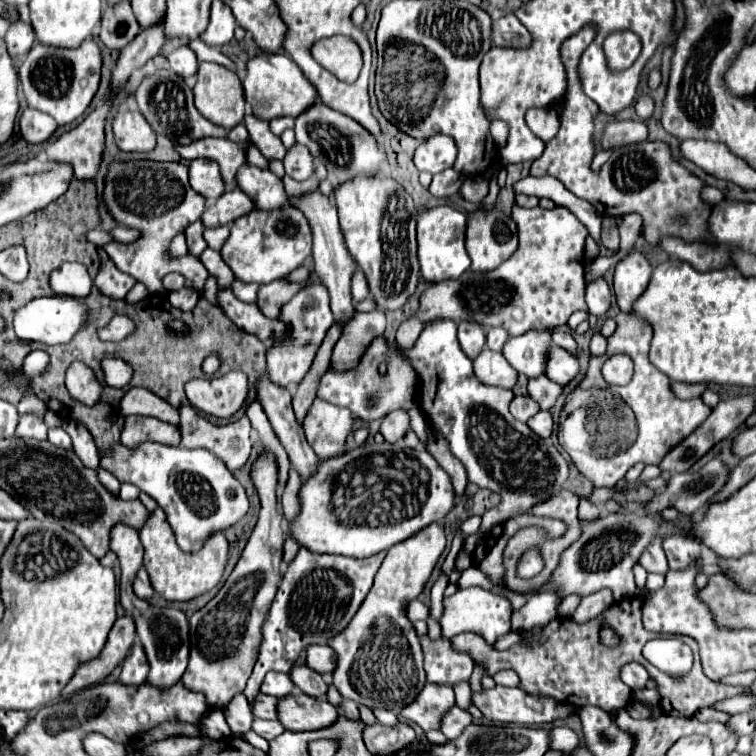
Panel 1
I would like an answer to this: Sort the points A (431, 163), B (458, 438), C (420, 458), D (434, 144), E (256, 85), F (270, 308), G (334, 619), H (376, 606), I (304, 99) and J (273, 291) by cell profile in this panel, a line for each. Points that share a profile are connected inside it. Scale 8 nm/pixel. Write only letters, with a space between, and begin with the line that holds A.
A D
B
C
E I
F J
G
H

